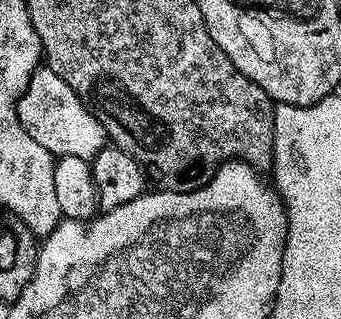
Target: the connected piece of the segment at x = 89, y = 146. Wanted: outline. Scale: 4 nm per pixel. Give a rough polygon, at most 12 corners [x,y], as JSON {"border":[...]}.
{"border":[[47,67],[31,75],[17,118],[57,157],[91,159],[103,123]]}

